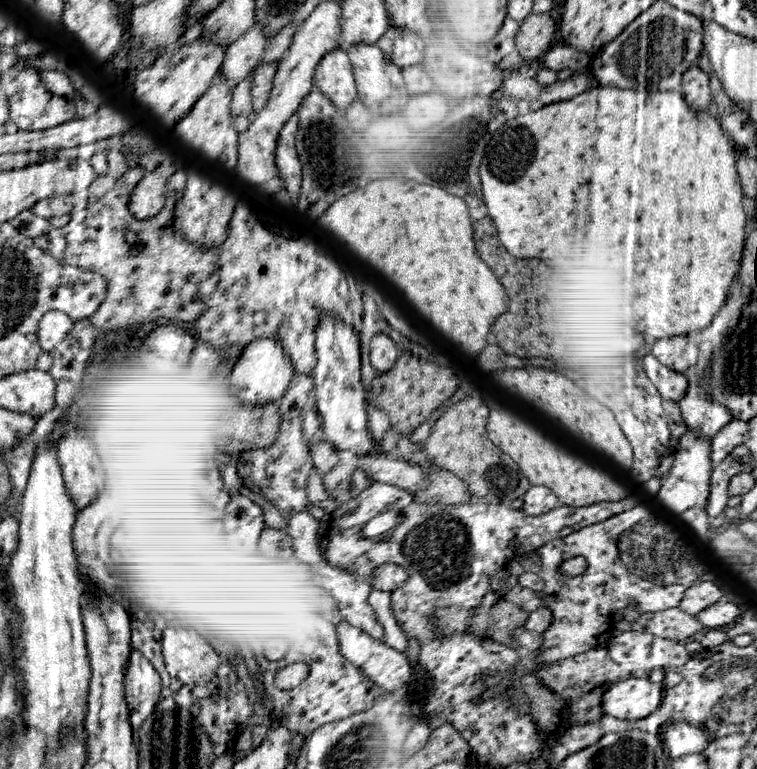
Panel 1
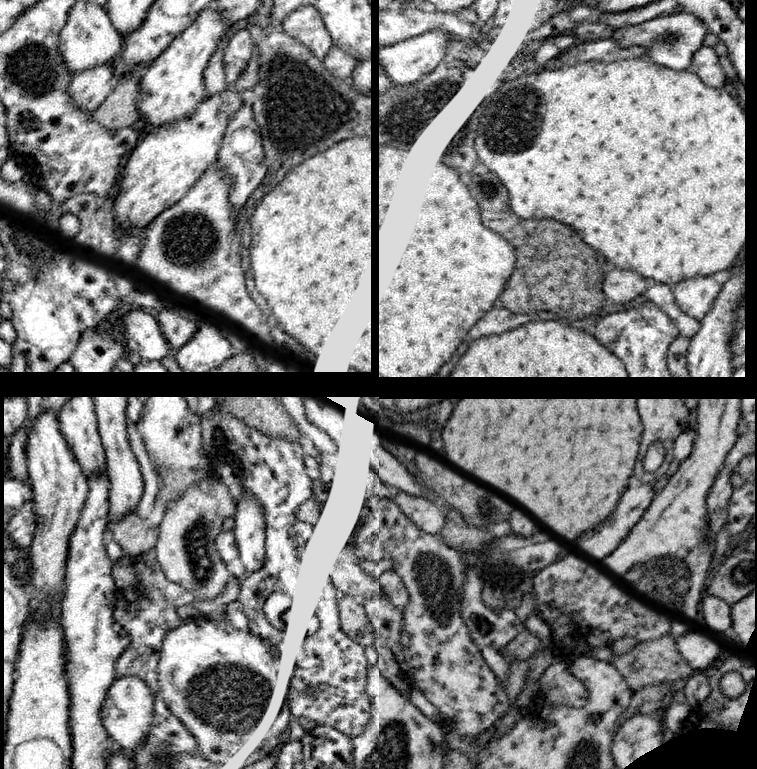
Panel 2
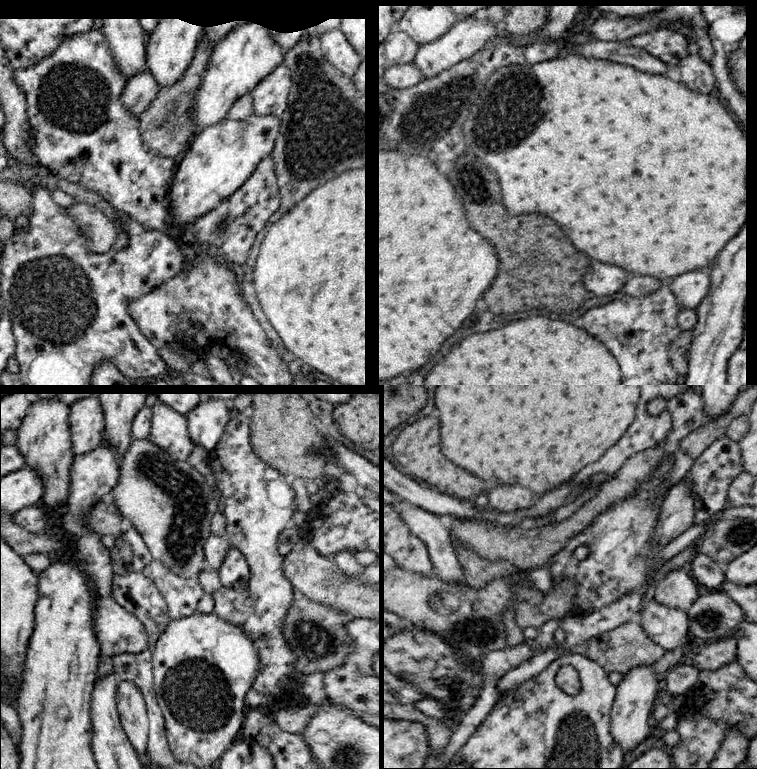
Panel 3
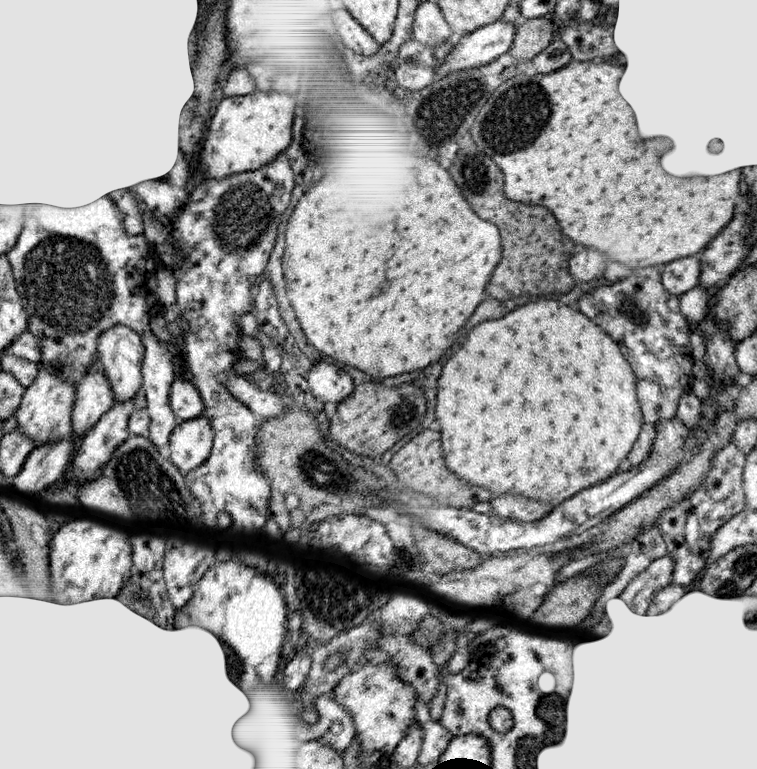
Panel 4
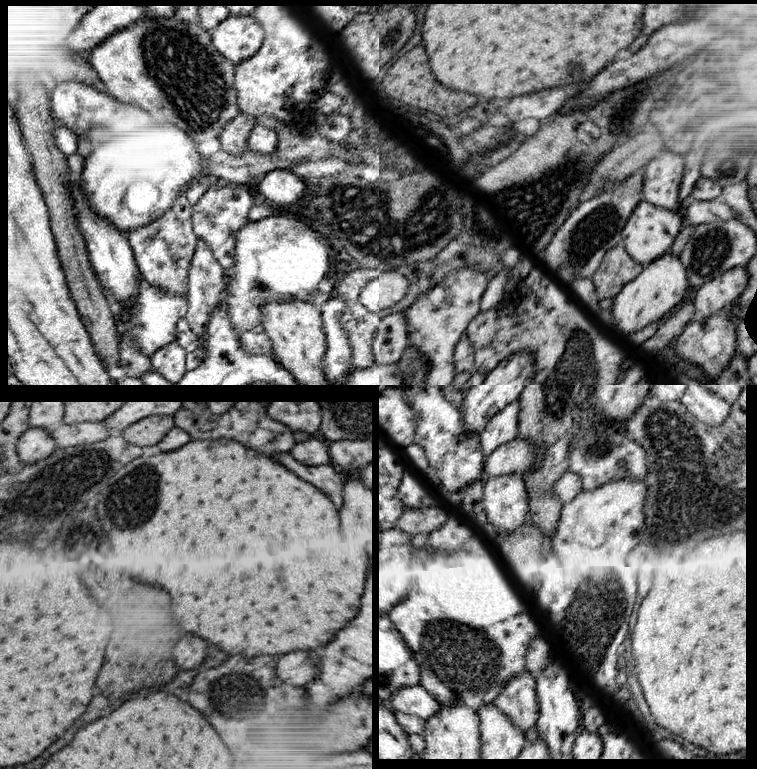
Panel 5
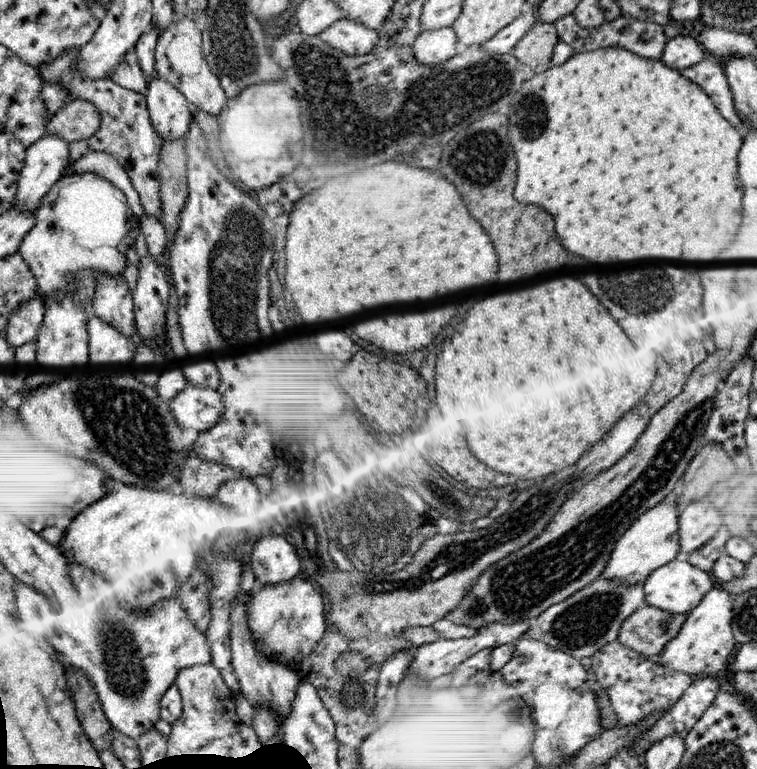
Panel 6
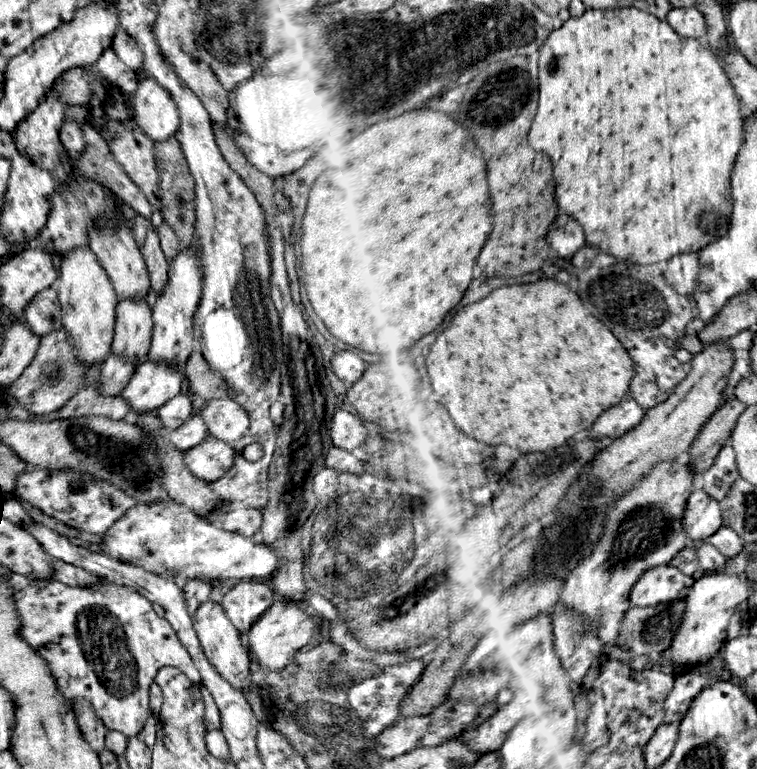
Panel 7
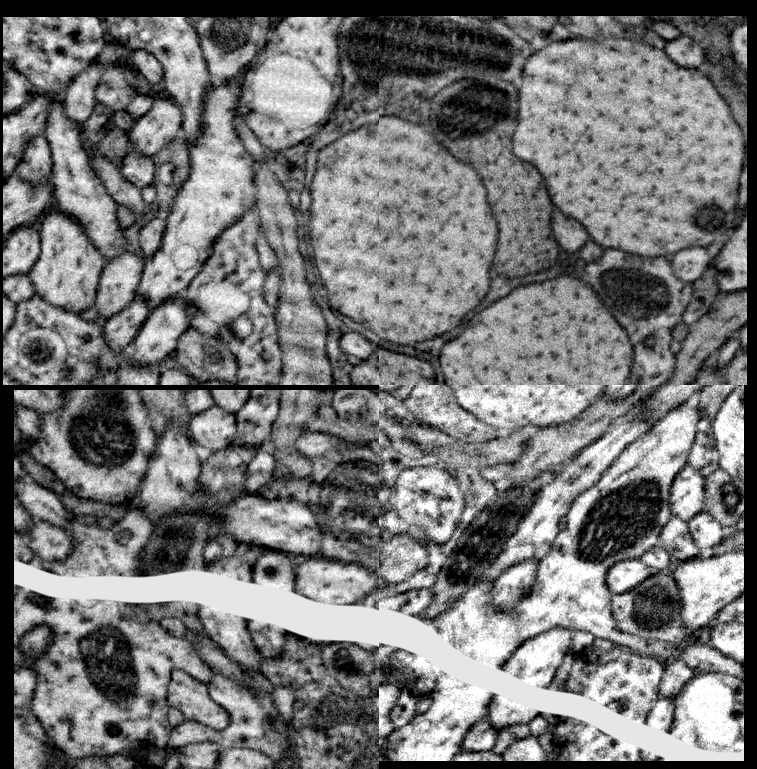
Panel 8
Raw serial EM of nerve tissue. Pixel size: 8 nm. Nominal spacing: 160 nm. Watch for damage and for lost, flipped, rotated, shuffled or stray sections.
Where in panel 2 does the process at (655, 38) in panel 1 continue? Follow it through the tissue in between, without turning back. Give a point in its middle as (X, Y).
(673, 39)

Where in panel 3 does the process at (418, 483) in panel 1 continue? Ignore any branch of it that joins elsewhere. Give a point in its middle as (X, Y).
(427, 526)

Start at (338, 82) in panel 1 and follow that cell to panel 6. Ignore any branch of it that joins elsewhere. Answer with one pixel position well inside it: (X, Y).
(348, 36)

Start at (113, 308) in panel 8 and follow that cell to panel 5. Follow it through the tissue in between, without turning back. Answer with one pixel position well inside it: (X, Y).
(502, 746)

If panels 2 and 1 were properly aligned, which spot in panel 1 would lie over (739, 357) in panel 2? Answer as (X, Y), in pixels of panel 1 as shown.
(727, 404)

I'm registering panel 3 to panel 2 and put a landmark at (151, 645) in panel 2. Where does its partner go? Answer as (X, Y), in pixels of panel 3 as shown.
(146, 640)

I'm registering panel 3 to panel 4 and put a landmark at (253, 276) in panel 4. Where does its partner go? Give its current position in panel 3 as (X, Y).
(227, 292)

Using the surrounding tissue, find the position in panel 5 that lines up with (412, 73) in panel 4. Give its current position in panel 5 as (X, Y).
(26, 462)

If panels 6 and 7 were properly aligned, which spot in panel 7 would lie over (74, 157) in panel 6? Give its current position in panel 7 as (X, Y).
(63, 143)

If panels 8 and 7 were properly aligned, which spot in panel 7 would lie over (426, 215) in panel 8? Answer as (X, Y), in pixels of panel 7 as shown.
(426, 208)

